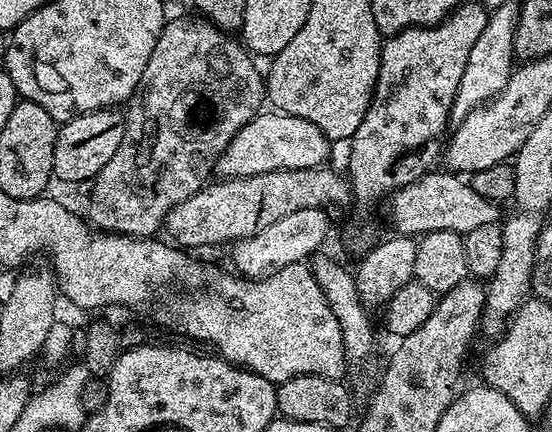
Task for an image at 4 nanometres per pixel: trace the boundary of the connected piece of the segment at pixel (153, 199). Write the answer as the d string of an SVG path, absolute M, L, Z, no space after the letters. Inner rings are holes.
M169 19L165 23L154 45L154 54L150 54L150 62L142 70L142 82L138 82L136 93L127 101L122 142L90 184L92 197L88 200L86 216L99 231L117 232L119 236L155 237L159 233L156 231L165 227L170 210L178 202L186 202L190 194L213 179L218 158L230 146L234 134L246 122L261 115L265 107L266 80L256 69L257 61L248 49L235 35L208 20L195 19Z

